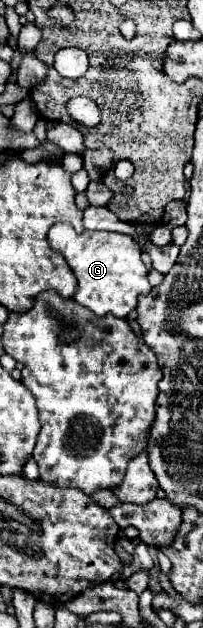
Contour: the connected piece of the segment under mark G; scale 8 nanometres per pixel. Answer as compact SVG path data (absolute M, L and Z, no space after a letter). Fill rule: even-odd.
M55 223L49 229L49 245L55 253L61 253L77 277L77 289L73 299L91 309L95 315L113 313L125 319L137 305L137 295L147 293L151 283L147 279L147 267L141 259L141 249L131 235L113 231L83 231L77 233L69 223Z

